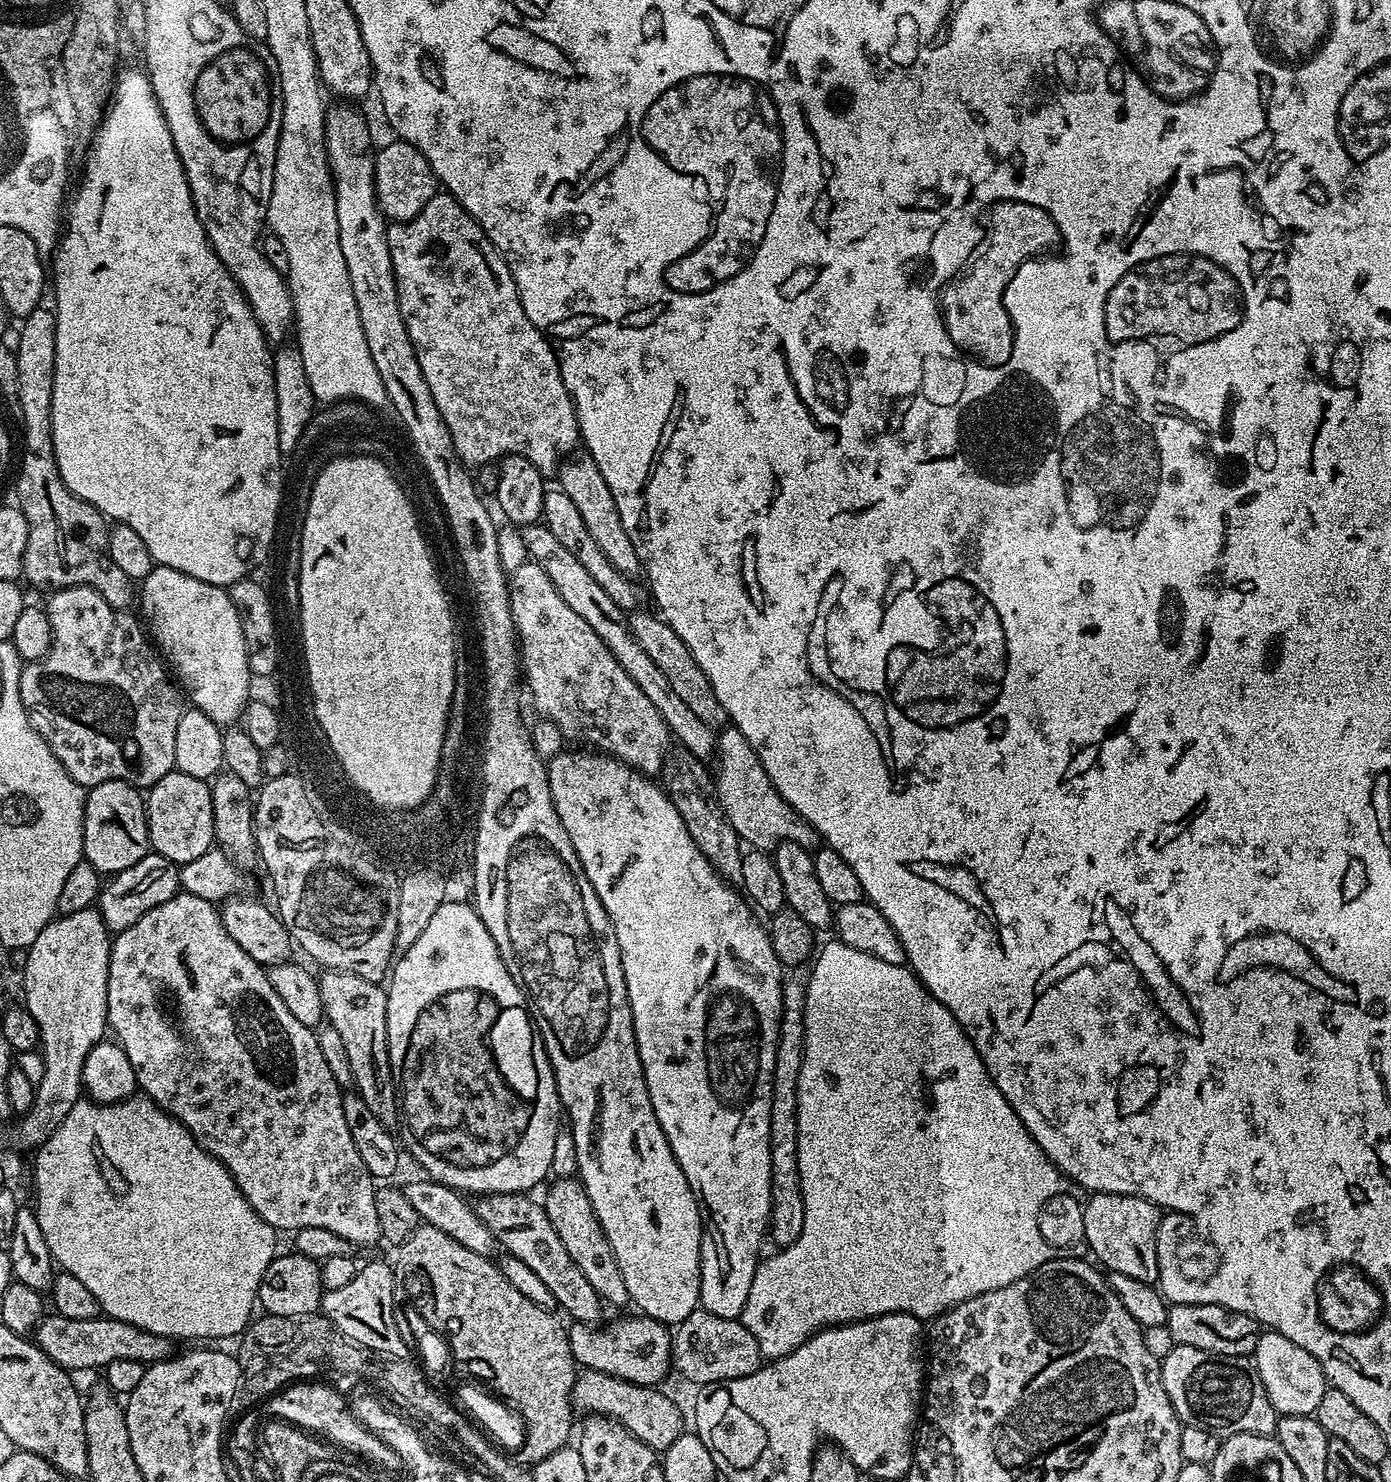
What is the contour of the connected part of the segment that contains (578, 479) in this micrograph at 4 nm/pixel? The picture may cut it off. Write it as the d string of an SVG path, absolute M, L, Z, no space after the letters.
M577 450L561 463L558 469L560 476L559 491L574 502L578 514L582 514L582 522L586 522L586 530L590 530L590 538L598 542L598 550L606 554L614 570L636 578L641 575L638 550L634 550L634 542L630 542L630 534L626 534L626 526L622 526L622 514L618 514L618 502L614 502L614 494L610 494L610 486L606 486L606 478L598 470L594 458L587 450Z

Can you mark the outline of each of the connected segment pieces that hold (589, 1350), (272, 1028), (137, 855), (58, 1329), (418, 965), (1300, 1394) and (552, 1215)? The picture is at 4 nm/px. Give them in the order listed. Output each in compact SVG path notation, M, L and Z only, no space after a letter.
M635 1314L612 1324L603 1332L600 1326L572 1322L567 1325L568 1341L572 1357L581 1369L589 1372L605 1372L635 1384L656 1386L673 1367L673 1333L665 1325L649 1316Z
M180 890L171 896L162 906L154 906L134 926L115 933L111 941L109 954L109 980L106 990L108 1003L108 1025L115 1043L130 1058L130 1066L134 1066L137 1085L143 1095L153 1100L163 1112L168 1112L181 1124L185 1124L192 1136L212 1156L217 1156L226 1166L226 1170L234 1178L238 1190L250 1202L257 1214L277 1230L289 1228L295 1230L306 1226L318 1226L322 1230L330 1230L338 1234L349 1245L372 1244L381 1239L378 1226L378 1215L375 1210L375 1194L377 1185L374 1178L366 1170L358 1150L354 1150L354 1138L350 1138L350 1129L346 1126L346 1114L342 1114L342 1085L330 1074L330 1066L322 1058L322 1050L316 1041L313 1029L308 1028L290 1010L286 1010L286 1002L278 998L274 986L270 986L270 978L265 965L254 962L230 934L226 934L226 926L222 926L217 905L206 898L198 898L194 894Z
M121 780L102 782L98 786L87 789L84 797L84 829L82 830L84 843L83 859L90 866L94 866L101 874L115 874L126 870L138 863L143 856L149 855L148 843L148 809L141 789L134 784L127 784Z
M48 1314L36 1325L34 1340L58 1367L72 1374L84 1372L87 1368L103 1370L118 1358L134 1358L134 1362L142 1362L145 1366L157 1364L160 1360L168 1359L174 1352L173 1341L168 1337L150 1334L133 1324L111 1318L67 1320Z
M449 899L438 910L434 910L434 918L422 930L422 938L410 946L395 961L386 984L388 994L388 1049L390 1050L390 1066L392 1077L396 1083L398 1112L402 1124L408 1127L410 1135L416 1139L412 1148L412 1156L425 1168L427 1179L437 1180L447 1188L455 1188L461 1194L487 1194L489 1192L527 1193L545 1175L549 1175L554 1158L554 1138L562 1126L562 1105L556 1089L556 1075L552 1073L552 1063L544 1049L543 1040L538 1038L537 1029L532 1029L532 1020L528 1017L529 1005L526 993L506 970L506 962L502 962L498 946L486 930L482 918L471 903L459 904Z
M1271 1330L1261 1331L1260 1341L1254 1353L1254 1363L1256 1372L1262 1378L1262 1386L1274 1406L1274 1410L1280 1416L1313 1415L1318 1410L1318 1402L1322 1402L1322 1394L1330 1387L1318 1358L1314 1358L1314 1354L1310 1354L1310 1350L1302 1350L1302 1346L1290 1342L1290 1338Z
M556 1178L551 1182L548 1193L542 1199L544 1213L550 1218L550 1226L562 1238L562 1246L566 1246L566 1254L574 1258L574 1266L586 1274L586 1282L594 1286L594 1290L600 1295L601 1301L608 1304L629 1303L626 1282L622 1278L622 1270L618 1270L618 1262L614 1258L614 1250L598 1222L598 1218L592 1209L590 1198L586 1194L583 1184L579 1179Z

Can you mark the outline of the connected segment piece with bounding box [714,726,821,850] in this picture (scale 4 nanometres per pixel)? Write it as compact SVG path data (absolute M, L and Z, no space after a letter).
M728 726L717 735L714 749L714 795L724 817L734 826L745 845L756 850L772 850L784 842L794 842L809 850L821 843L820 833L778 794L774 782L766 774L754 746L746 742L746 734L742 734L734 726Z

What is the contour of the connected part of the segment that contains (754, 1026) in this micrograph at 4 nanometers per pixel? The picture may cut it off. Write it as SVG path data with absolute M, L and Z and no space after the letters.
M565 750L560 752L553 760L547 761L546 767L548 770L548 781L550 782L550 794L554 798L554 806L558 810L558 818L562 818L562 826L566 826L566 834L570 838L570 842L574 846L574 850L578 854L578 858L582 862L582 870L586 874L586 878L590 882L590 886L594 886L594 890L598 894L598 898L602 902L602 906L606 910L606 914L610 918L610 922L614 926L614 934L618 938L618 950L622 958L622 970L626 978L626 990L628 991L628 1001L630 1002L630 1010L632 1011L632 1021L634 1022L634 1034L636 1035L636 1045L640 1051L640 1061L644 1067L644 1077L646 1078L646 1086L650 1094L650 1102L654 1106L654 1114L658 1118L658 1122L662 1126L662 1130L666 1134L666 1138L670 1142L670 1150L674 1154L674 1158L678 1162L678 1166L682 1166L682 1174L686 1174L686 1182L690 1182L693 1192L696 1193L703 1211L712 1219L712 1224L716 1227L716 1232L720 1235L720 1244L724 1247L724 1256L728 1259L728 1269L724 1272L724 1285L720 1288L720 1301L716 1305L711 1305L711 1311L715 1315L720 1315L726 1319L737 1319L740 1313L743 1312L748 1295L750 1294L750 1286L757 1283L756 1269L761 1263L762 1255L760 1256L760 1247L763 1246L764 1240L766 1244L766 1237L769 1235L768 1219L770 1218L770 1098L772 1097L772 1075L774 1074L774 1054L776 1053L776 1043L778 1042L778 1034L780 1033L780 1015L782 1014L782 990L784 989L784 980L780 971L782 965L780 959L774 954L774 946L768 937L768 929L763 923L759 924L756 921L757 913L750 907L749 901L729 881L725 880L723 876L718 875L714 870L714 866L710 866L710 862L702 854L702 850L698 850L698 846L694 842L694 838L690 838L690 834L686 830L686 826L682 822L682 818L678 814L678 810L674 806L674 802L669 798L668 793L664 791L663 787L655 779L649 778L643 772L637 772L629 764L624 764L621 760L616 760L613 756L607 754L597 754L592 750L580 750L584 752L571 752Z

